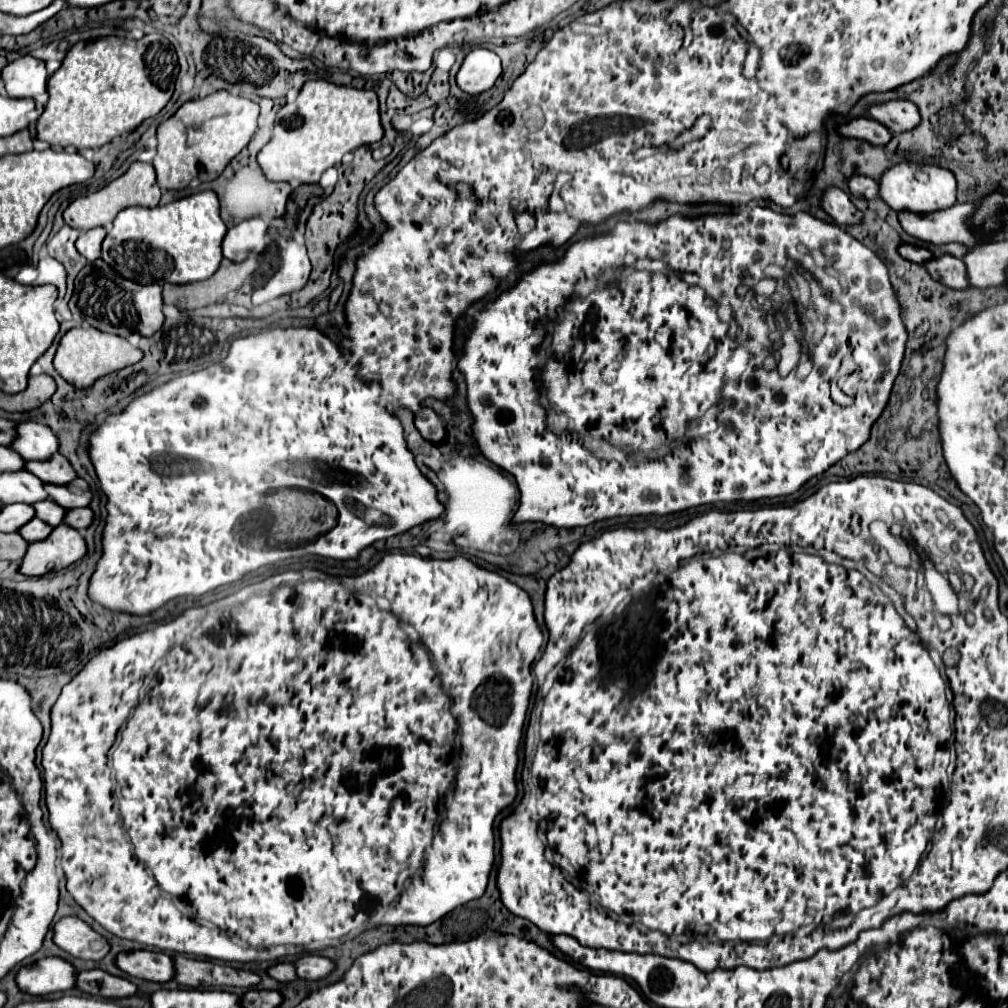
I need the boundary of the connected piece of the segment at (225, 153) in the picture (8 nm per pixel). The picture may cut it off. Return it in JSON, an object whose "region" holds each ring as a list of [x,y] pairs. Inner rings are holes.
{"region":[[[214,92],[206,98],[182,104],[172,118],[158,126],[158,154],[154,158],[158,184],[168,190],[182,190],[194,178],[200,182],[218,178],[228,162],[252,138],[258,114],[260,108],[256,102],[232,96],[230,92]]]}

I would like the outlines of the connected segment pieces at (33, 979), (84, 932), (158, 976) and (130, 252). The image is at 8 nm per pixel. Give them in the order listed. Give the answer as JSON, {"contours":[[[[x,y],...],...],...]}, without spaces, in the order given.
{"contours":[[[[42,958],[34,964],[28,964],[16,976],[20,990],[44,996],[50,992],[66,992],[76,984],[76,968],[64,958]]],[[[76,916],[56,922],[54,942],[74,958],[82,960],[102,960],[110,952],[108,940]]],[[[134,950],[124,952],[116,958],[118,966],[134,978],[144,978],[150,982],[170,982],[176,974],[174,958],[164,952]]],[[[212,190],[196,192],[188,198],[170,202],[166,206],[156,208],[124,208],[116,220],[112,230],[108,232],[104,244],[102,244],[102,260],[112,266],[122,278],[148,284],[148,274],[152,282],[170,282],[170,284],[190,284],[190,282],[202,282],[208,280],[220,266],[222,260],[222,238],[226,234],[226,226],[220,218],[220,204],[218,196]]]]}

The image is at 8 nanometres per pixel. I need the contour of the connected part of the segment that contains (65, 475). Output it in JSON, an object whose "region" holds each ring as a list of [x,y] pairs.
{"region":[[[64,456],[52,458],[52,462],[28,462],[26,470],[46,484],[68,484],[78,478],[76,470]]]}

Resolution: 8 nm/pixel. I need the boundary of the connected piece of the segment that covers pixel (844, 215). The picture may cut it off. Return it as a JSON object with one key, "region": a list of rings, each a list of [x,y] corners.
{"region":[[[840,188],[826,190],[822,198],[822,206],[838,226],[856,226],[862,224],[864,220],[864,214],[850,202],[848,194],[842,192]]]}

